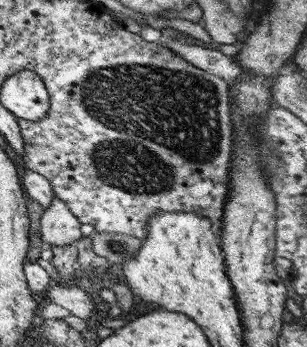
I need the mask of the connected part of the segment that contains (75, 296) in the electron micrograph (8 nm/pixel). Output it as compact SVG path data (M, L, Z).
M55 282L46 290L46 293L51 302L66 308L70 314L74 314L82 320L87 321L96 314L96 305L86 290Z

